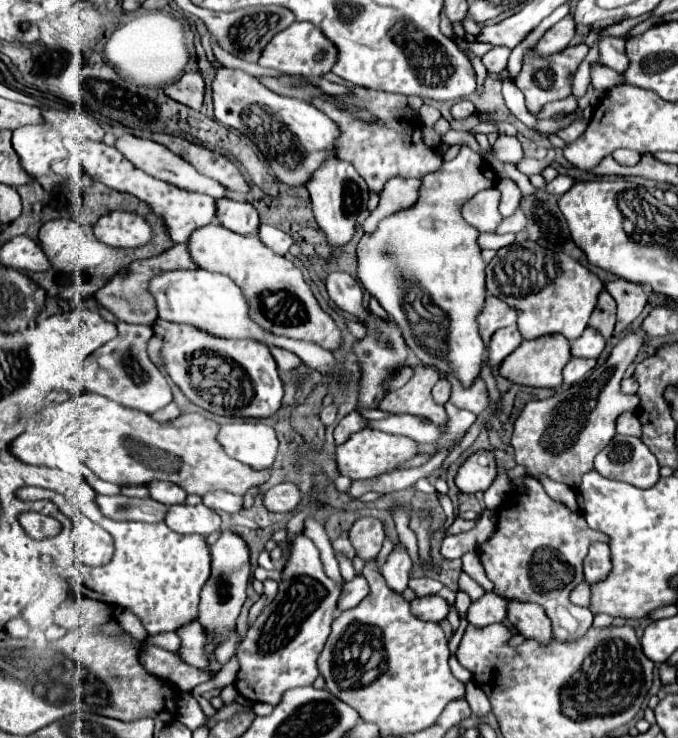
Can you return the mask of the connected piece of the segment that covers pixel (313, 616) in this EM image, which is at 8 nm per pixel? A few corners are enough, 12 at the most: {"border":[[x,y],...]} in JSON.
{"border":[[297,535],[237,647],[235,687],[277,705],[313,685],[341,585]]}

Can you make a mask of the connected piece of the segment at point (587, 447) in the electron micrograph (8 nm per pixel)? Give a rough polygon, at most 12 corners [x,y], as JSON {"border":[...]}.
{"border":[[643,337],[585,381],[525,405],[515,461],[579,487],[637,395],[619,381]]}

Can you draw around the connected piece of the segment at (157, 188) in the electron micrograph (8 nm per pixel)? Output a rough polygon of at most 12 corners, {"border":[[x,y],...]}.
{"border":[[85,139],[85,173],[131,193],[173,243],[215,221],[215,199],[145,175],[115,147]]}

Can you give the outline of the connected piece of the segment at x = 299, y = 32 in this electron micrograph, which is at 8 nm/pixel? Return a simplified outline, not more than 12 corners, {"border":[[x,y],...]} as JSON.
{"border":[[295,21],[259,65],[289,75],[331,71],[337,51],[313,23]]}

